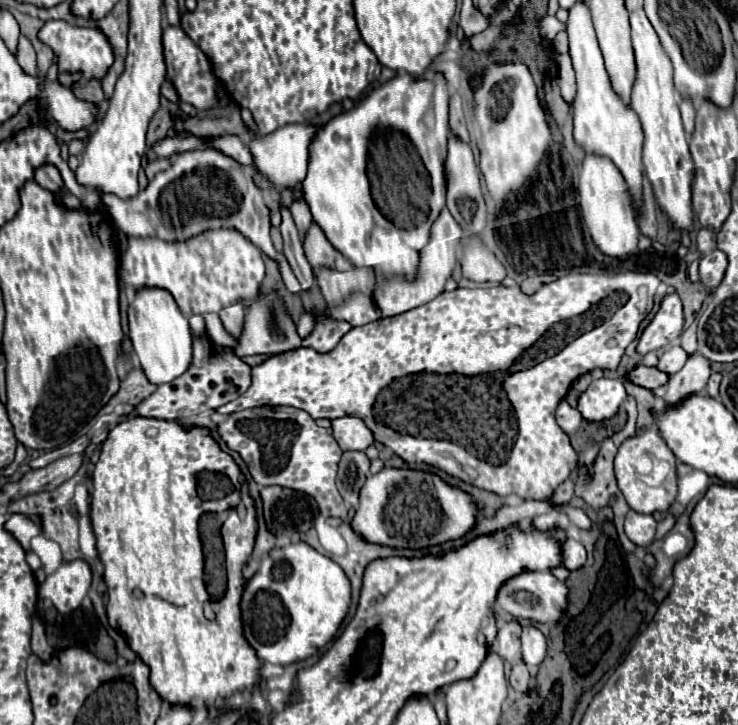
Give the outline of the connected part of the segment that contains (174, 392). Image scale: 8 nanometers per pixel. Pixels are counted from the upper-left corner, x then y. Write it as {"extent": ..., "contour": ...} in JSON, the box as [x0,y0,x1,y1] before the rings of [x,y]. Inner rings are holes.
{"extent":[133,338,251,425],"contour":[[[193,338],[193,362],[189,370],[181,378],[175,378],[165,386],[157,386],[149,398],[135,406],[133,416],[157,420],[175,420],[181,416],[187,419],[188,425],[201,422],[201,414],[202,418],[205,414],[211,419],[215,408],[235,400],[249,388],[249,370],[251,368],[239,360],[231,348],[217,346],[209,338]]]}

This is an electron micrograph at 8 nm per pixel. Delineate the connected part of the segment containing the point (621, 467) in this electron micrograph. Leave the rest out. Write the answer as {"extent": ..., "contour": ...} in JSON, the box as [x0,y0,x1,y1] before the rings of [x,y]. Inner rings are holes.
{"extent":[615,430,677,514],"contour":[[[643,430],[643,434],[635,436],[635,438],[629,438],[625,440],[621,446],[619,446],[619,452],[617,452],[617,458],[615,458],[615,476],[617,476],[617,484],[629,504],[631,510],[639,512],[639,514],[655,514],[655,512],[661,512],[661,514],[667,514],[671,504],[677,500],[677,470],[675,470],[675,456],[673,452],[667,448],[665,440],[655,434],[653,430]],[[651,456],[659,456],[659,458],[665,458],[671,466],[671,472],[669,476],[665,478],[665,482],[661,486],[647,486],[639,476],[641,474],[649,474],[651,472],[651,466],[653,466],[653,458]]]}

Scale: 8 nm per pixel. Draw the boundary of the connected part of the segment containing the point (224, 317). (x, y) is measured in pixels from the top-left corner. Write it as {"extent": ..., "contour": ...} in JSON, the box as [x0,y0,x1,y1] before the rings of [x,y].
{"extent":[219,304,245,338],"contour":[[[233,304],[233,306],[227,306],[219,312],[221,316],[221,322],[225,326],[225,330],[233,336],[233,338],[239,338],[241,336],[241,330],[243,330],[243,318],[245,318],[245,306],[243,304]]]}

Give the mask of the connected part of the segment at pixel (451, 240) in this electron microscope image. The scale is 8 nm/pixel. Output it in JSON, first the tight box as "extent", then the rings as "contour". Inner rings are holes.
{"extent":[373,208,463,318],"contour":[[[445,208],[431,228],[429,244],[425,246],[425,250],[421,250],[421,270],[419,270],[417,278],[413,282],[405,282],[403,278],[397,278],[397,276],[389,276],[389,278],[377,276],[375,290],[373,290],[373,300],[375,300],[377,308],[381,310],[383,318],[399,316],[407,310],[423,306],[423,304],[431,302],[433,298],[437,298],[445,290],[445,282],[451,278],[451,272],[457,264],[457,246],[461,242],[461,236],[463,236],[461,226],[457,226],[455,218]]]}

